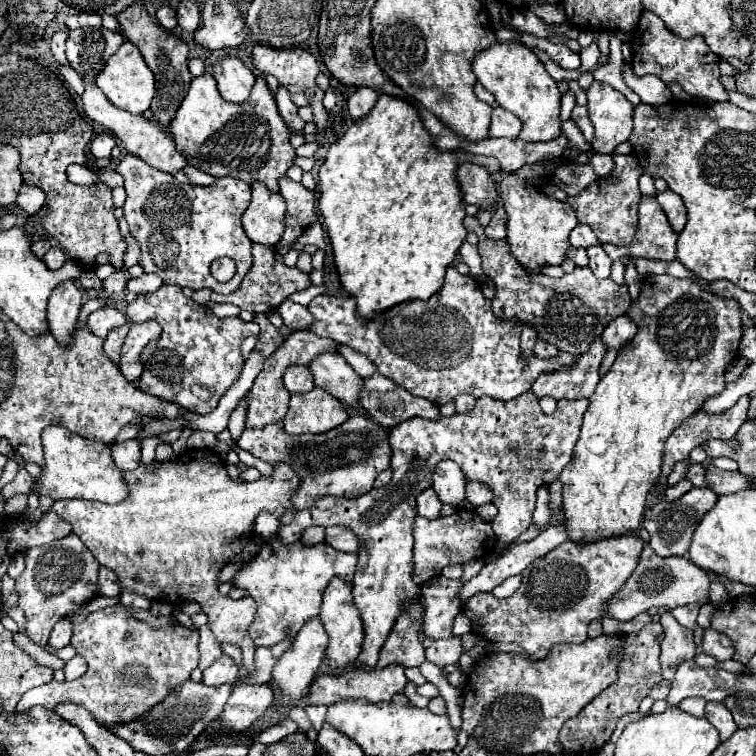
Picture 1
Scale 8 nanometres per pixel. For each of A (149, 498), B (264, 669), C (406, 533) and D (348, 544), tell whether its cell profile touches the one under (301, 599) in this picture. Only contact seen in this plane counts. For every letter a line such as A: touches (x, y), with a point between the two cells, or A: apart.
A: touches (252, 621)
B: touches (275, 642)
C: touches (287, 542)
D: touches (338, 549)

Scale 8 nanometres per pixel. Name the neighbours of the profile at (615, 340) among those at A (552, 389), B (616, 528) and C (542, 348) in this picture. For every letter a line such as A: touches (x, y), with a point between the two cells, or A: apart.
A: touches (603, 343)
B: touches (636, 331)
C: apart

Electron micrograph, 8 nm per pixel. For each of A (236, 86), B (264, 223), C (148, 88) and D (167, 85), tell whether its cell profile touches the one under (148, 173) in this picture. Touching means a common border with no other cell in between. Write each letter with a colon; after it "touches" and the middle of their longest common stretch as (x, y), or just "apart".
A: apart
B: touches (242, 215)
C: apart
D: apart

